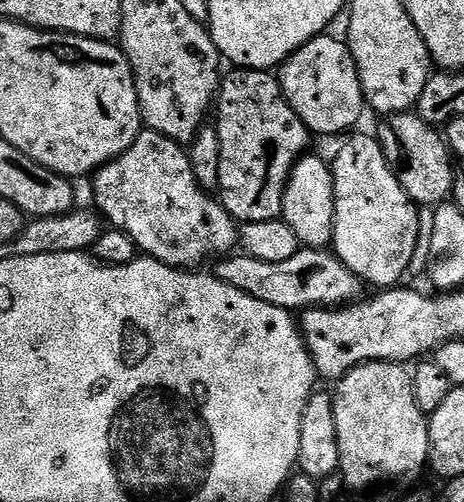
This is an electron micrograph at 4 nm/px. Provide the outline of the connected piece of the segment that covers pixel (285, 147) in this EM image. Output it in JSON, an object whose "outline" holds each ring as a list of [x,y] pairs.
{"outline":[[[254,68],[232,71],[236,72],[230,73],[229,76],[227,73],[223,77],[218,99],[214,104],[214,127],[220,143],[218,199],[237,222],[253,224],[278,220],[282,216],[288,175],[292,173],[297,161],[309,151],[310,133],[308,127],[298,118],[298,114],[289,106],[280,88],[279,79],[271,71]]]}

